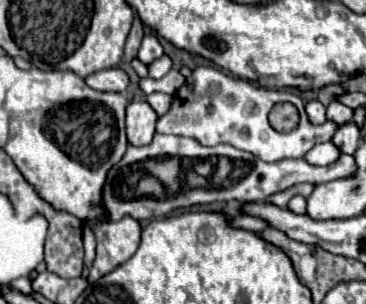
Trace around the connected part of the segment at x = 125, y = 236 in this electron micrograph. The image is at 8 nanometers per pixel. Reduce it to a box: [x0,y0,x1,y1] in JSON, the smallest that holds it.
[87,217,141,284]

